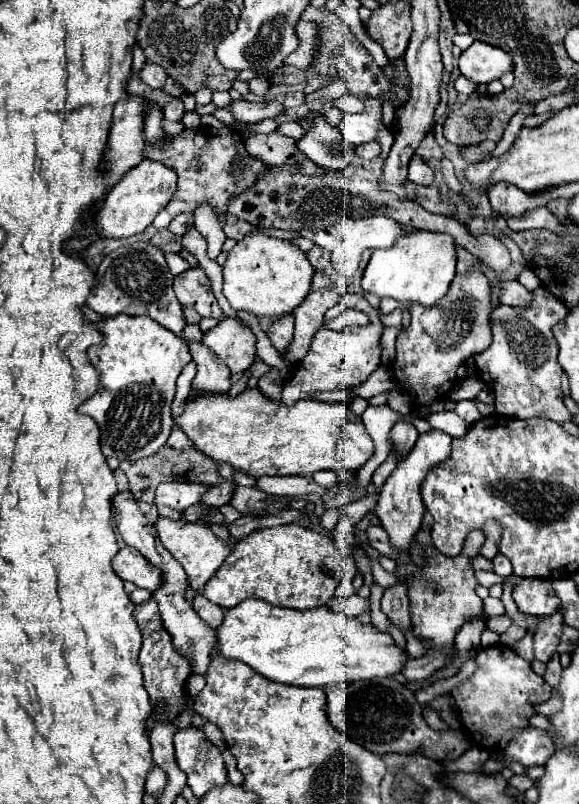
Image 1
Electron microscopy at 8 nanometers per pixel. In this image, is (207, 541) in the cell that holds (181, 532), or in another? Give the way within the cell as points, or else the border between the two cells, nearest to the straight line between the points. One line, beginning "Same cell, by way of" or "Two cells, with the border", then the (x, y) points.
Same cell, by way of (203, 537)

